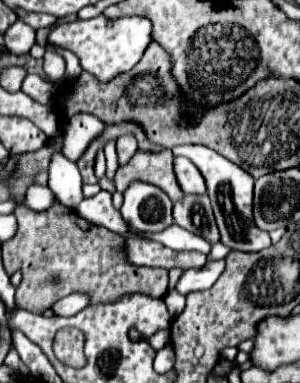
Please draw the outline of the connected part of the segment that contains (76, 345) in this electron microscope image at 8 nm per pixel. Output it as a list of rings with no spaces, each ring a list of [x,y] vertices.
[[[61,329],[56,333],[53,343],[54,355],[56,355],[62,363],[66,363],[66,365],[70,365],[70,367],[84,367],[84,363],[86,363],[86,357],[84,357],[83,351],[85,336],[81,331],[77,333],[77,335],[74,334],[72,341],[69,340],[68,337],[66,339],[64,334],[62,338]]]

